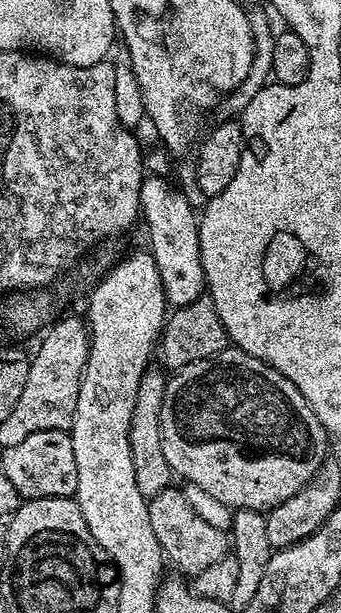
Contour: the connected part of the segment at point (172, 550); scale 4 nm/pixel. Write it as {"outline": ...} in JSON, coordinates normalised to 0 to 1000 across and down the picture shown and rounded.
{"outline":[[[493,796],[434,814],[443,861],[455,868],[455,881],[466,881],[475,905],[522,923],[543,940],[572,940],[598,933],[616,920],[630,920],[654,905],[674,902],[677,884],[663,866],[604,855],[572,837],[572,829],[548,822],[540,798]]]}

